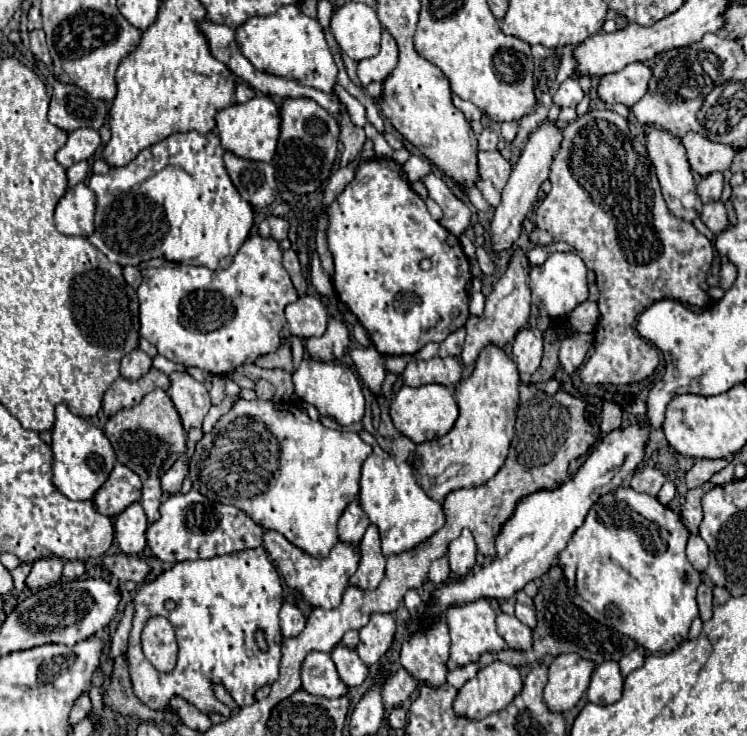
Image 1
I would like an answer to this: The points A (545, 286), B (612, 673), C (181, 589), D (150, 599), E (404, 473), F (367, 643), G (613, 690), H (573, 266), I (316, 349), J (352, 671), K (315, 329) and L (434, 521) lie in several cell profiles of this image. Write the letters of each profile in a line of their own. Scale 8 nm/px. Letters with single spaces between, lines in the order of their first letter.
A H
B G
C D
E L
F
I
J
K

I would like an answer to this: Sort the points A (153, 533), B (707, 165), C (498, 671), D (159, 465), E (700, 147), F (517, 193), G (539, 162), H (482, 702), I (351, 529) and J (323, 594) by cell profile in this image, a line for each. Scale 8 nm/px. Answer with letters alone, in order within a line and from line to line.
A
B E
C H
D
F G
I
J

